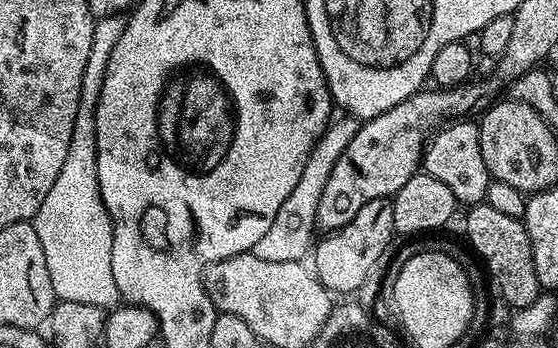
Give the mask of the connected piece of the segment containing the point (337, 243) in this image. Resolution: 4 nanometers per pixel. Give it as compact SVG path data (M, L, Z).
M374 199L369 205L361 205L361 213L336 231L328 231L314 244L313 270L324 287L332 293L338 291L355 291L371 275L375 262L387 251L391 243L391 235L396 234L393 225L393 209L391 199Z

